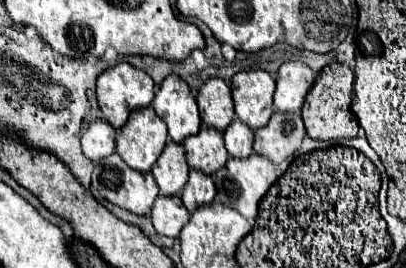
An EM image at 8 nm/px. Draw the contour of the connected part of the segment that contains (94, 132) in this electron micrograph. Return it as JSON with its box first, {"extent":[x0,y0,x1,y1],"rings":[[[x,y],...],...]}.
{"extent":[82,120,116,162],"rings":[[[94,120],[82,134],[82,150],[94,162],[110,156],[114,148],[116,148],[116,130],[106,120]]]}

